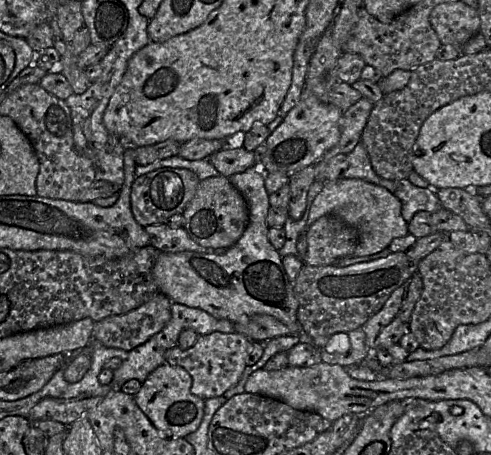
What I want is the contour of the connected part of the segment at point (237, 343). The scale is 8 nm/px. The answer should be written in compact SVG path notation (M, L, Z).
M212 332L199 335L196 343L188 349L175 346L165 352L165 361L184 368L192 377L191 393L203 399L221 396L237 384L247 366L247 355L252 344L239 333Z

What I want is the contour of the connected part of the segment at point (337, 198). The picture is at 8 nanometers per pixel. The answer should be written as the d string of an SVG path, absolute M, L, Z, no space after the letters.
M359 178L325 181L323 189L310 207L306 230L323 215L334 215L358 232L357 246L349 257L361 257L380 252L390 242L409 233L408 222L401 214L401 201L386 188Z

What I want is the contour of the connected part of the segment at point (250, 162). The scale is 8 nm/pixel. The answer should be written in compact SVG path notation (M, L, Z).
M226 139L226 146L210 155L209 162L223 176L230 177L234 174L246 171L256 165L254 152L247 151L242 145L242 139L234 141Z

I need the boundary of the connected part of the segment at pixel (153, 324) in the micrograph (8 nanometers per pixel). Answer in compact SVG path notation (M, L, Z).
M157 292L148 301L127 313L112 315L95 322L92 339L98 340L109 348L130 351L145 343L166 326L171 319L171 305L172 302L166 295Z

